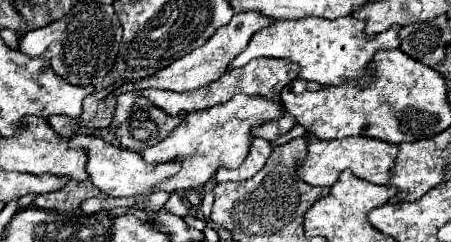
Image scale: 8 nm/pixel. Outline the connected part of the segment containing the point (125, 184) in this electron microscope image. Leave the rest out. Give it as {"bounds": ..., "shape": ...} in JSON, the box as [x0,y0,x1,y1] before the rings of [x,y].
{"bounds":[71,134,181,210],"shape":[[[77,134],[71,138],[71,146],[75,148],[85,148],[89,154],[89,162],[87,162],[87,172],[89,172],[89,180],[105,194],[109,196],[125,196],[125,198],[133,198],[135,200],[135,208],[137,210],[145,210],[145,200],[149,194],[153,194],[155,184],[161,180],[167,180],[171,176],[175,176],[181,170],[181,158],[177,160],[169,160],[169,162],[161,162],[161,164],[149,164],[143,160],[143,156],[139,152],[131,152],[119,146],[113,146],[109,142],[105,142],[99,136],[85,136],[85,134]]]}

